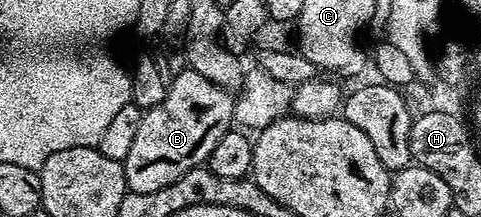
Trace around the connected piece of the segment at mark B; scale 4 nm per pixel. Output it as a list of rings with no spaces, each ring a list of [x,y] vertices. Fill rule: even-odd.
[[[190,66],[184,67],[167,85],[165,98],[157,106],[146,109],[137,129],[137,138],[129,154],[121,162],[128,192],[153,194],[181,174],[206,165],[213,154],[213,146],[232,127],[236,97],[228,89],[201,78]]]

